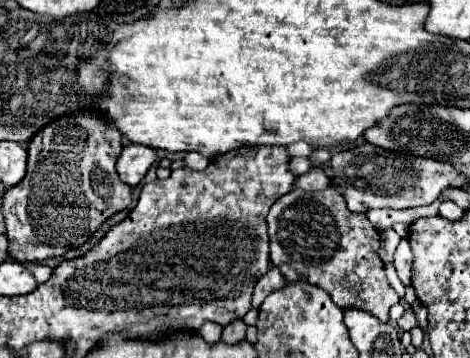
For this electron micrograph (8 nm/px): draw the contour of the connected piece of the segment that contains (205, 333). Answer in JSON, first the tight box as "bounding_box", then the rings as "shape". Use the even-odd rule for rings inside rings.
{"bounding_box":[200,322,223,342],"shape":[[[206,322],[206,324],[202,324],[200,334],[202,334],[202,338],[204,338],[206,342],[218,342],[218,340],[220,340],[220,332],[222,332],[222,330],[223,328],[220,324]]]}

